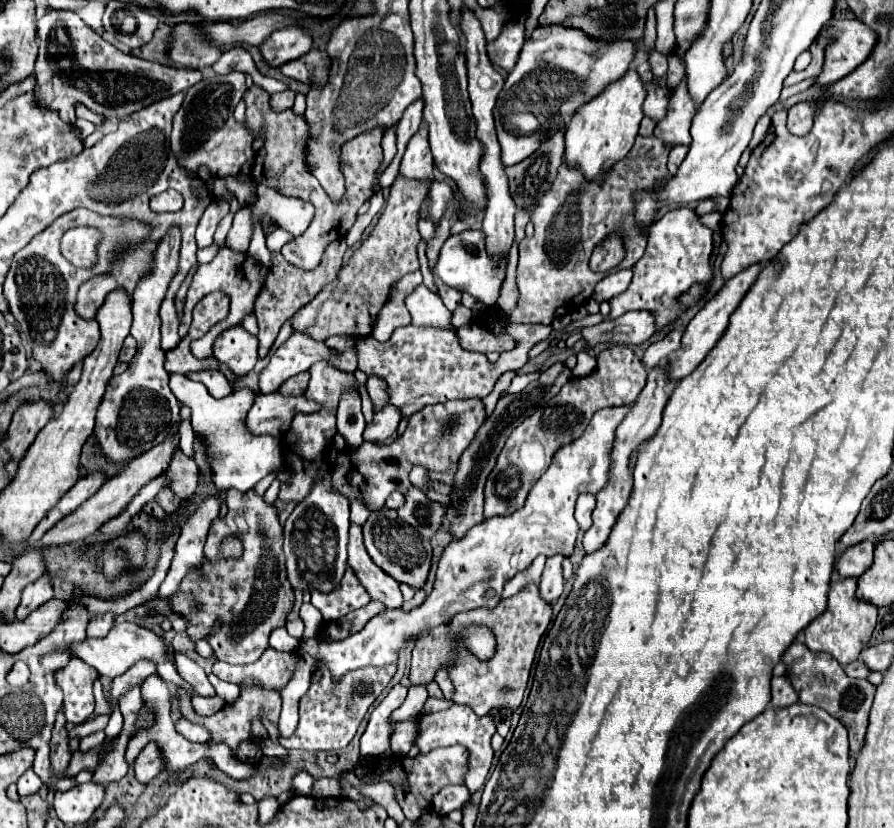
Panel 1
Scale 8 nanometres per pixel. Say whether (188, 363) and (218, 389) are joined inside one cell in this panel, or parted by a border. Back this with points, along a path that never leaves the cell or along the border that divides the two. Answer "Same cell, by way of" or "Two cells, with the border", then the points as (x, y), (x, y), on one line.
Two cells, with the border (187, 375), (188, 373), (201, 370), (218, 370), (228, 378), (228, 381), (233, 383)

